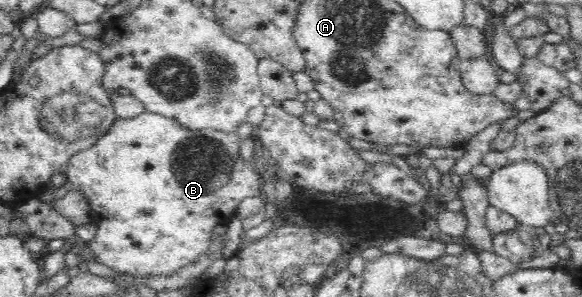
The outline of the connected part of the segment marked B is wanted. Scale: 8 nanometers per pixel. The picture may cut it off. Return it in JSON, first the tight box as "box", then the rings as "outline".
{"box":[67,111,263,277],"outline":[[[142,111],[134,118],[116,118],[112,126],[105,132],[95,135],[95,143],[87,149],[81,150],[76,153],[69,160],[67,170],[67,180],[75,185],[75,190],[82,193],[86,200],[89,202],[92,210],[100,210],[100,222],[98,222],[98,229],[95,237],[77,246],[76,252],[82,255],[82,259],[87,263],[92,260],[113,268],[122,274],[130,274],[132,276],[147,277],[147,276],[170,276],[174,272],[178,272],[180,268],[187,264],[192,264],[196,261],[198,256],[207,251],[210,246],[212,228],[216,224],[227,225],[231,218],[240,206],[240,202],[249,196],[263,196],[261,190],[262,178],[257,173],[255,166],[252,162],[245,162],[240,157],[240,142],[238,141],[237,132],[224,132],[222,130],[208,130],[197,131],[188,130],[184,128],[179,122],[173,118],[162,116],[161,114]]]}

